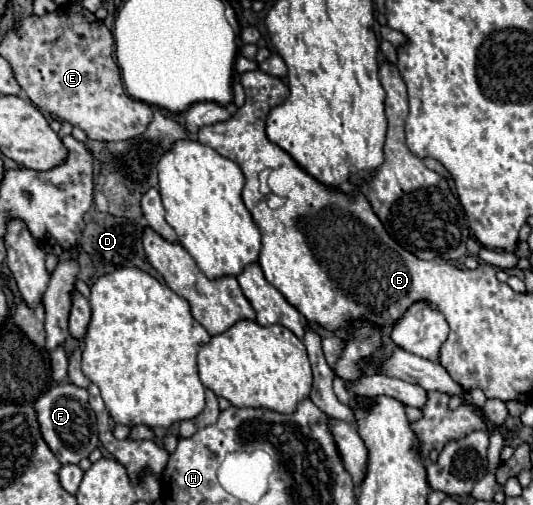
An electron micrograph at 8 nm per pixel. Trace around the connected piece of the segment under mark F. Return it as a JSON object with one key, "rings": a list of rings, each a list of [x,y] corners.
{"rings":[[[60,383],[48,393],[44,393],[36,403],[36,415],[42,429],[42,437],[52,449],[52,453],[60,459],[60,463],[80,463],[80,459],[88,457],[98,443],[98,429],[94,411],[88,405],[88,391],[76,387],[72,383]]]}

